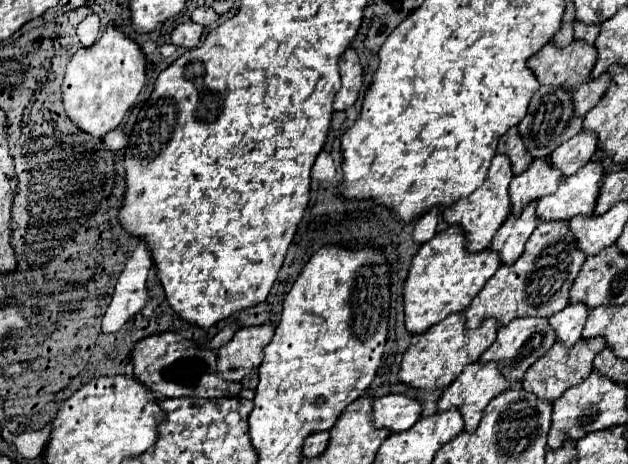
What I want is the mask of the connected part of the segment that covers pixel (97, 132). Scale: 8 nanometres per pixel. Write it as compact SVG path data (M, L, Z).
M109 22L103 36L89 48L79 48L69 64L67 64L67 74L63 80L63 106L67 116L85 132L89 132L91 136L105 136L109 130L115 130L119 126L119 122L125 118L127 110L135 104L141 88L145 84L145 54L141 50L141 46L129 38L125 32L121 32L121 28L115 22Z

